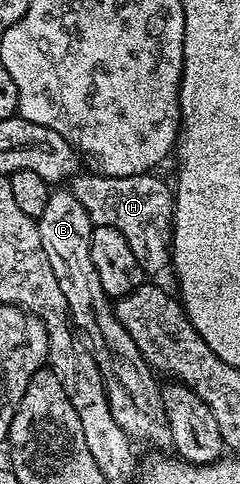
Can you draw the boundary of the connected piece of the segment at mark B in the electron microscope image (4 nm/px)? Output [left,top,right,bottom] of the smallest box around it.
[37,189,172,448]

